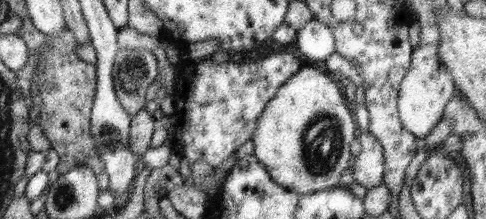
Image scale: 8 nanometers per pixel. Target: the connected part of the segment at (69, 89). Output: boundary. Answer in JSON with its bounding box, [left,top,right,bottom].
[17,17,105,175]

